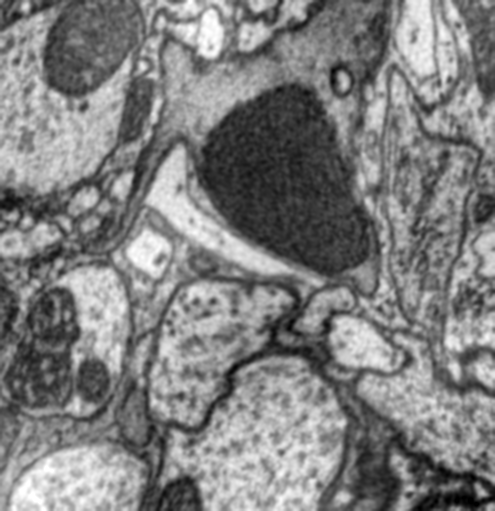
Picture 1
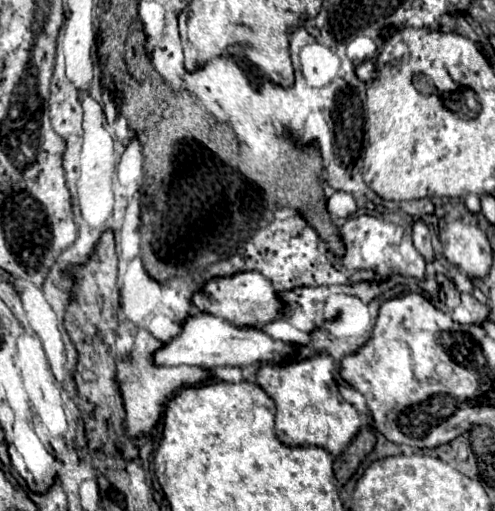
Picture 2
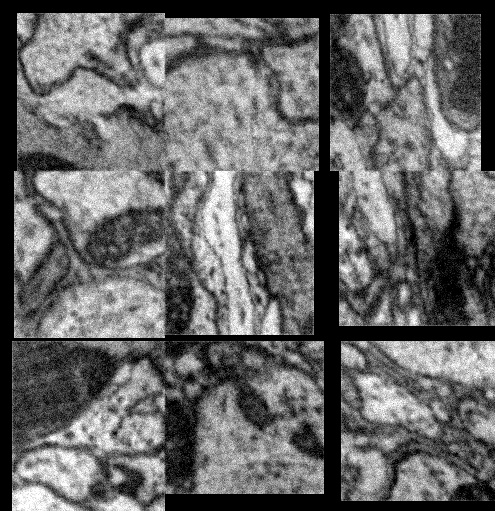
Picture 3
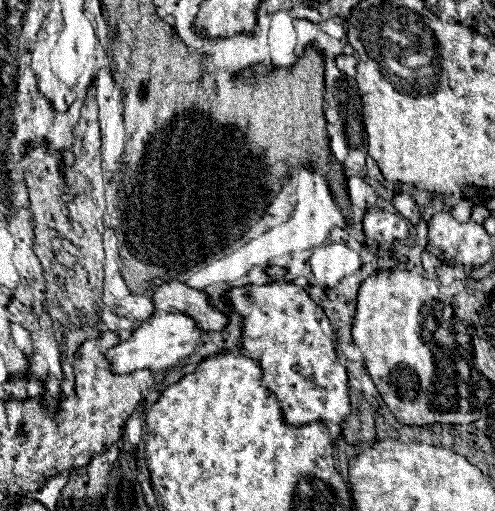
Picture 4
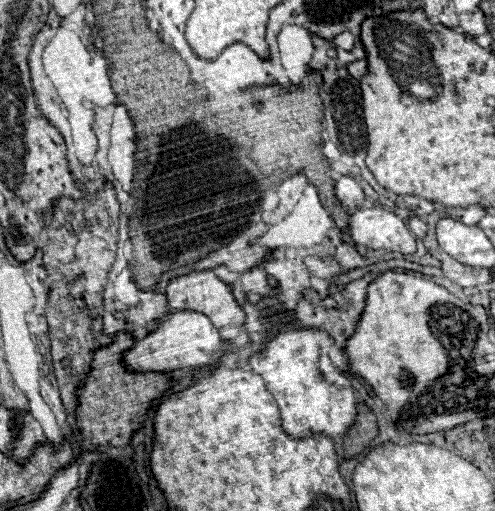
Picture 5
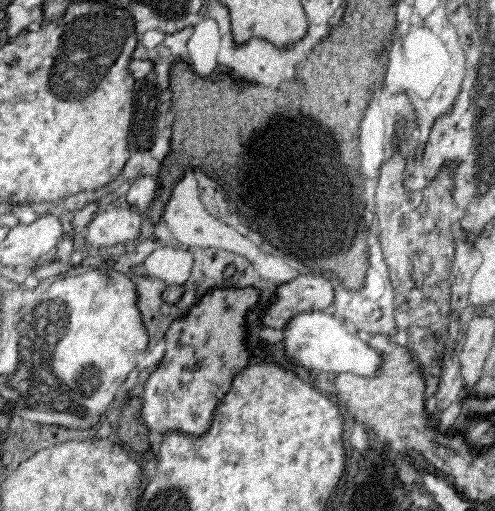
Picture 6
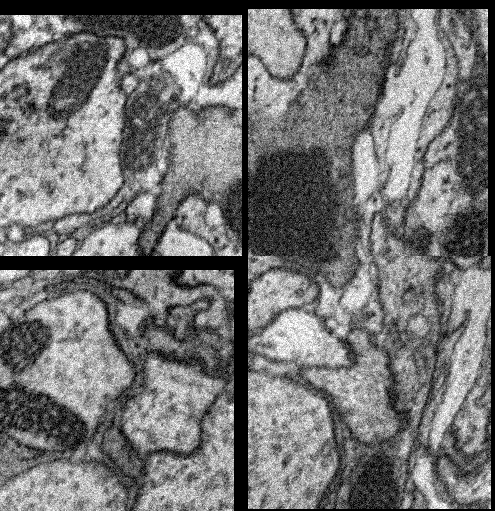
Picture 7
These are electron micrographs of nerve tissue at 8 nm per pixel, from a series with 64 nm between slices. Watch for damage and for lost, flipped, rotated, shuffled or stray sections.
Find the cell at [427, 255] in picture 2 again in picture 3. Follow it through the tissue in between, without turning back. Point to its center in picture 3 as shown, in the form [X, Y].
[443, 414]

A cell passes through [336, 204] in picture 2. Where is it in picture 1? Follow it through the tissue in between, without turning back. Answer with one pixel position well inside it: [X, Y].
[122, 186]

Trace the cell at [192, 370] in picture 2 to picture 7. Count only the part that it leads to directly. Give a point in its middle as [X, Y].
[360, 393]

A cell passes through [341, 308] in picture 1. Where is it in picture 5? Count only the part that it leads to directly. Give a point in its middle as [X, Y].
[202, 291]

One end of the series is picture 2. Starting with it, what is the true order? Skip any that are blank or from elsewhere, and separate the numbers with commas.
2, 3, 7, 5, 6, 4, 1

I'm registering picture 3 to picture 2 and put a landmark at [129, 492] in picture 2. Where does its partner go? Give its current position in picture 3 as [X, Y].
[462, 316]

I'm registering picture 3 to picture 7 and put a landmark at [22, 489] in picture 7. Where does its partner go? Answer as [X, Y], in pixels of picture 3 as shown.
[152, 300]

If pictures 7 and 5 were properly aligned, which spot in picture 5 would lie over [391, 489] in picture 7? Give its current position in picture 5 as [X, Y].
[98, 491]

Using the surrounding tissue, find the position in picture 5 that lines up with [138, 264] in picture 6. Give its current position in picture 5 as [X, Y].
[356, 264]

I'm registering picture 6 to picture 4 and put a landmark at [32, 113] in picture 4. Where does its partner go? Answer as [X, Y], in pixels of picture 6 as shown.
[460, 111]

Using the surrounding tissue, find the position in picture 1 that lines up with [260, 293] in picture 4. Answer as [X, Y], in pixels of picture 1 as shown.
[232, 294]

